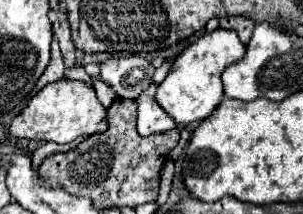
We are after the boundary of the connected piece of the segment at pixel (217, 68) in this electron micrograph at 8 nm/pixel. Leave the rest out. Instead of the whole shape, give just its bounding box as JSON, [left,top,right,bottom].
[155,28,245,124]

